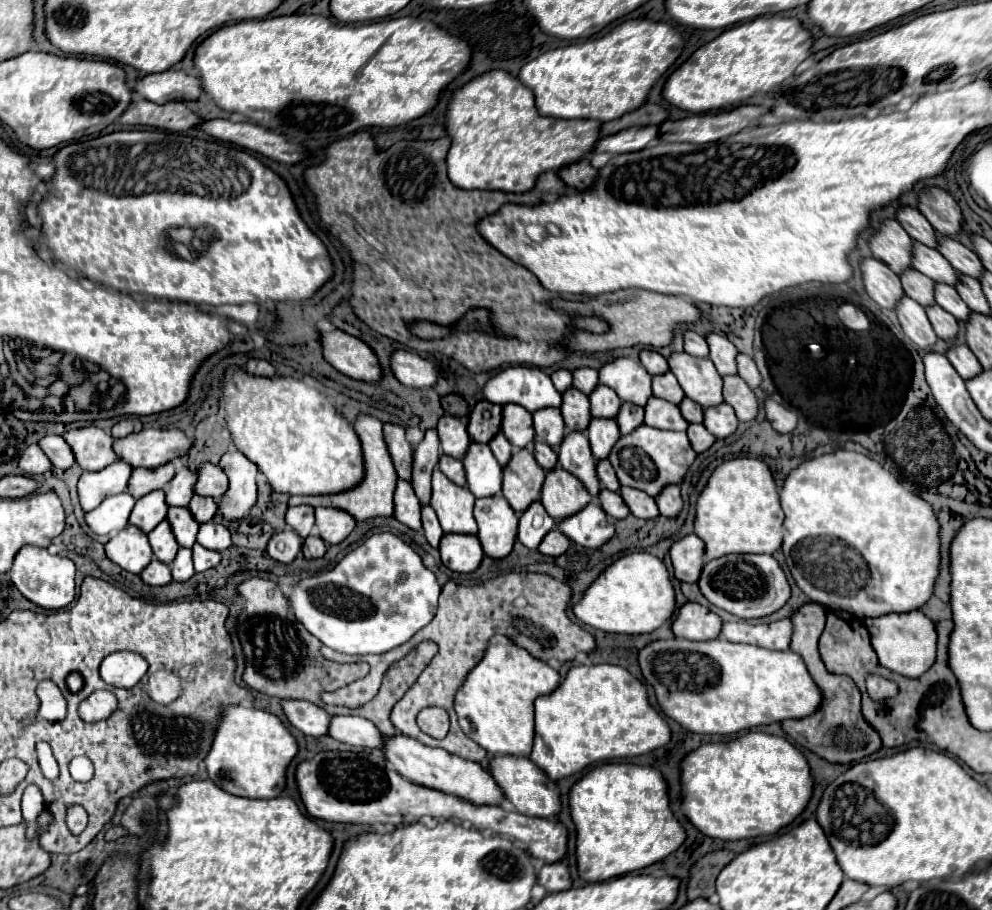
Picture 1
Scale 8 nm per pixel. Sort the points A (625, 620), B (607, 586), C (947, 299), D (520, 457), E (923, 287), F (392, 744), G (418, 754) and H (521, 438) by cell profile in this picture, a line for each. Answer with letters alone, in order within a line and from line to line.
A B
C
D
E
F G
H

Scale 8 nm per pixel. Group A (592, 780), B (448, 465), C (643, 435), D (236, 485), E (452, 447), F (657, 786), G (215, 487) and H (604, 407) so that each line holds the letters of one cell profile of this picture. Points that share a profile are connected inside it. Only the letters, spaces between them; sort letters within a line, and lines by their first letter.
A F
B
C
D
E
G
H

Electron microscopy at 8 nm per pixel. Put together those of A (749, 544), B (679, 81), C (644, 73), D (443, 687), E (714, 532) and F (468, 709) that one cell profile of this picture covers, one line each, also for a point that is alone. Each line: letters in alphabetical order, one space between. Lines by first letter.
A E
B
C
D
F

